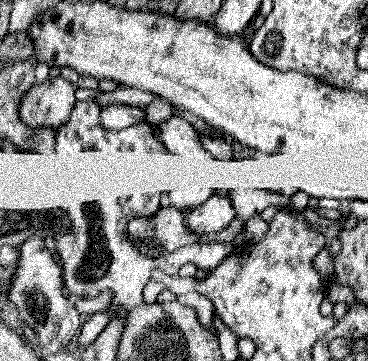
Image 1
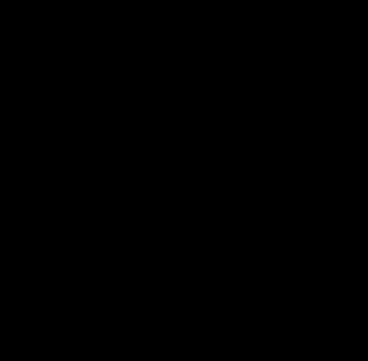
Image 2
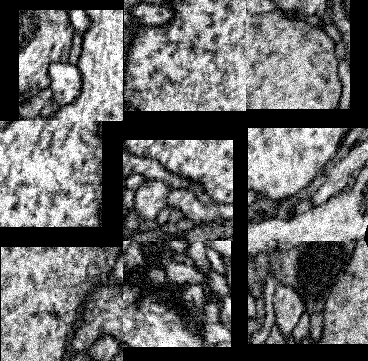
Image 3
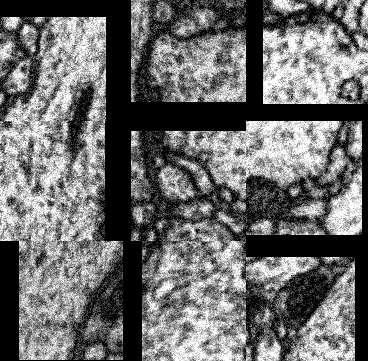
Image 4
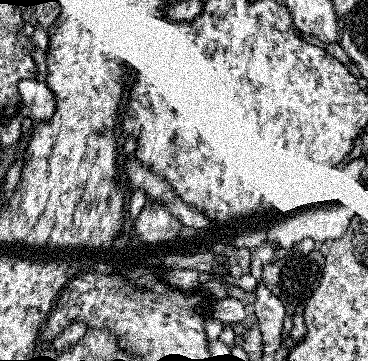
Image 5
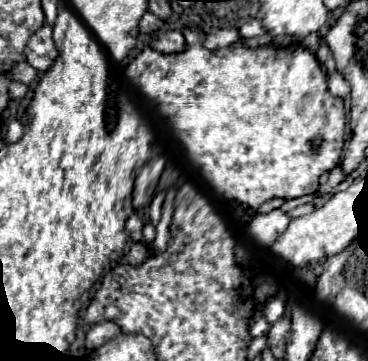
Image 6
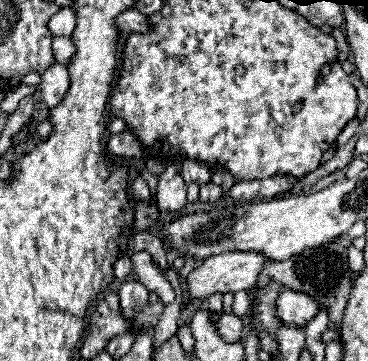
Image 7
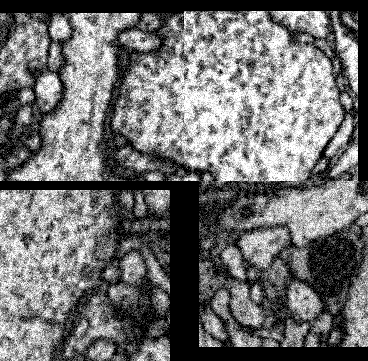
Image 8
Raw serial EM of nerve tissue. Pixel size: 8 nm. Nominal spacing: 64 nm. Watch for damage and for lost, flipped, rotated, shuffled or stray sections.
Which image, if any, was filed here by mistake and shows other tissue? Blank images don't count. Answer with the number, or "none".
1

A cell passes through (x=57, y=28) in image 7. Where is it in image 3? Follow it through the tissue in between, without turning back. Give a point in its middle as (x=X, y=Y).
(x=81, y=23)

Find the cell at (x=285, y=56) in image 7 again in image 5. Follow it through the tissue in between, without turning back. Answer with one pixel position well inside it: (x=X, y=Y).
(x=282, y=107)

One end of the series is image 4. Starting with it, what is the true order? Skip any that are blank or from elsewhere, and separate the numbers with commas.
4, 6, 5, 3, 8, 7

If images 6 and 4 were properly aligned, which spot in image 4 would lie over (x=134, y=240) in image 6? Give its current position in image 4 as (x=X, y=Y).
(x=146, y=241)

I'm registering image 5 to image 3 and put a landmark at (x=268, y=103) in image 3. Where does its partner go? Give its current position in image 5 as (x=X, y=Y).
(x=303, y=116)

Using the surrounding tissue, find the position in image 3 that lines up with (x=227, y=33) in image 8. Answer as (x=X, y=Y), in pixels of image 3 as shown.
(x=244, y=15)

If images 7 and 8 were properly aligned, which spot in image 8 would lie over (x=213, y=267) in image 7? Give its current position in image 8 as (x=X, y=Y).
(x=237, y=247)

